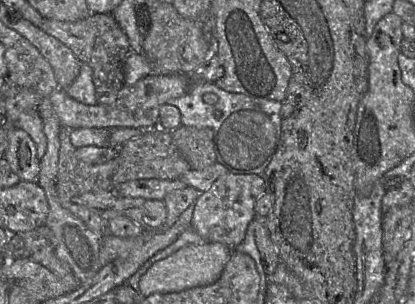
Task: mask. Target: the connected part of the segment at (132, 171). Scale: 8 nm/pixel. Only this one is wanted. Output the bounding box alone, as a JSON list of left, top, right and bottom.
[57,126,191,231]

